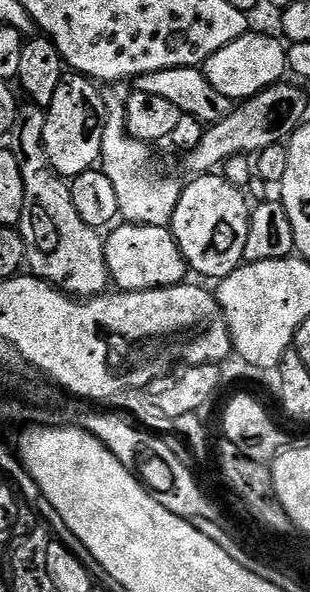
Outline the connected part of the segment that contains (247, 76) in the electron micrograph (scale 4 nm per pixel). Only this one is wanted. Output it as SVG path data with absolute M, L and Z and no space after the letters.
M254 31L241 34L233 39L233 43L221 47L221 51L209 55L202 62L205 79L209 79L209 83L213 83L213 87L217 87L217 91L221 91L221 95L228 97L232 103L248 101L253 95L280 84L286 78L283 76L288 76L289 66L284 42L276 37L266 37Z

